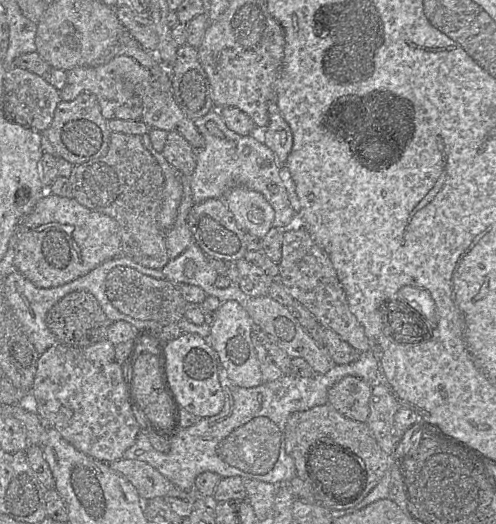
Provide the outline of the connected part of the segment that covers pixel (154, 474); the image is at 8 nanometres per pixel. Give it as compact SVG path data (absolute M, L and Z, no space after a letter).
M121 458L108 464L135 487L142 500L165 497L176 488L161 473L143 461Z

